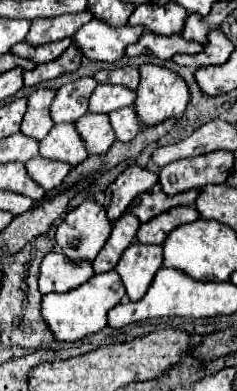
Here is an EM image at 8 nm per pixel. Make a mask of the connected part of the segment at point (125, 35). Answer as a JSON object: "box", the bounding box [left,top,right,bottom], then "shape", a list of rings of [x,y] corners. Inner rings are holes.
{"box":[72,20,144,62],"shape":[[[90,20],[80,30],[74,32],[72,42],[92,62],[116,62],[124,56],[126,46],[136,44],[144,28],[112,28],[108,24],[102,24],[100,20]]]}

